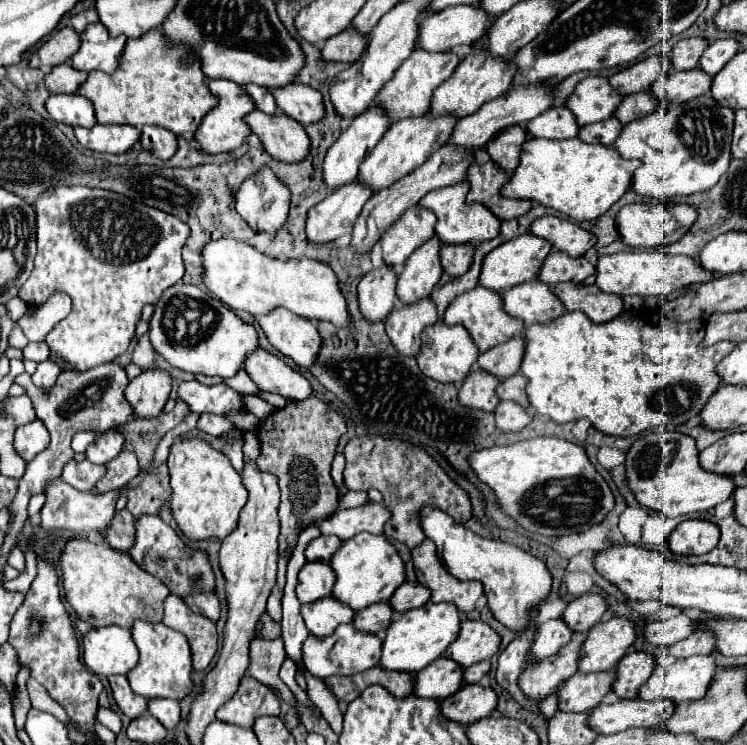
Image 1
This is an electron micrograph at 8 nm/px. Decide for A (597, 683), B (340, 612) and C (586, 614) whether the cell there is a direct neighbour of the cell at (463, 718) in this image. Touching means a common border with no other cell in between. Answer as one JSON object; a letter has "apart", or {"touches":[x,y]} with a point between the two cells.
{"A":"apart","B":"apart","C":"apart"}

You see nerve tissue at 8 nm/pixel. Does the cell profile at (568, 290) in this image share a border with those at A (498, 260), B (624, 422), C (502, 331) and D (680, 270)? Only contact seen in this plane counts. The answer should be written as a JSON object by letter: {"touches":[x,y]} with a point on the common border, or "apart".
{"A":"apart","B":{"touches":[591,319]},"C":"apart","D":{"touches":[608,293]}}

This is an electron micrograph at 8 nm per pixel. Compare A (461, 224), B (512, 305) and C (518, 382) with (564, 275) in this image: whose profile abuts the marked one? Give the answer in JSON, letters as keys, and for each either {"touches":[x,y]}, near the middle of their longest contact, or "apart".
{"A":"apart","B":{"touches":[542,281]},"C":"apart"}

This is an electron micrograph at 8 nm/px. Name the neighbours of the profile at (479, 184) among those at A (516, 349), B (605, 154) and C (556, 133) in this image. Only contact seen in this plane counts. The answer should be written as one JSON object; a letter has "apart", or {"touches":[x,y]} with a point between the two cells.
{"A":"apart","B":{"touches":[512,198]},"C":"apart"}

